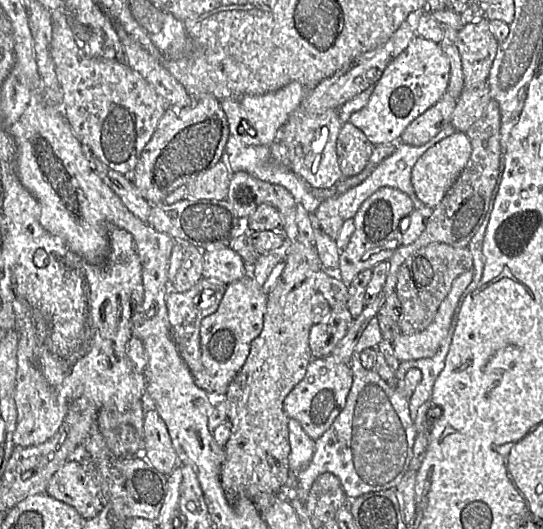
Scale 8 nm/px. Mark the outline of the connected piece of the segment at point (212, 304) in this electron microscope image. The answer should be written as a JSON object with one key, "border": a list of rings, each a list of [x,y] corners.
{"border":[[[202,278],[191,289],[185,292],[168,291],[165,297],[172,339],[196,384],[208,393],[212,393],[212,386],[211,379],[201,362],[200,325],[203,318],[218,309],[227,285],[217,279]]]}

